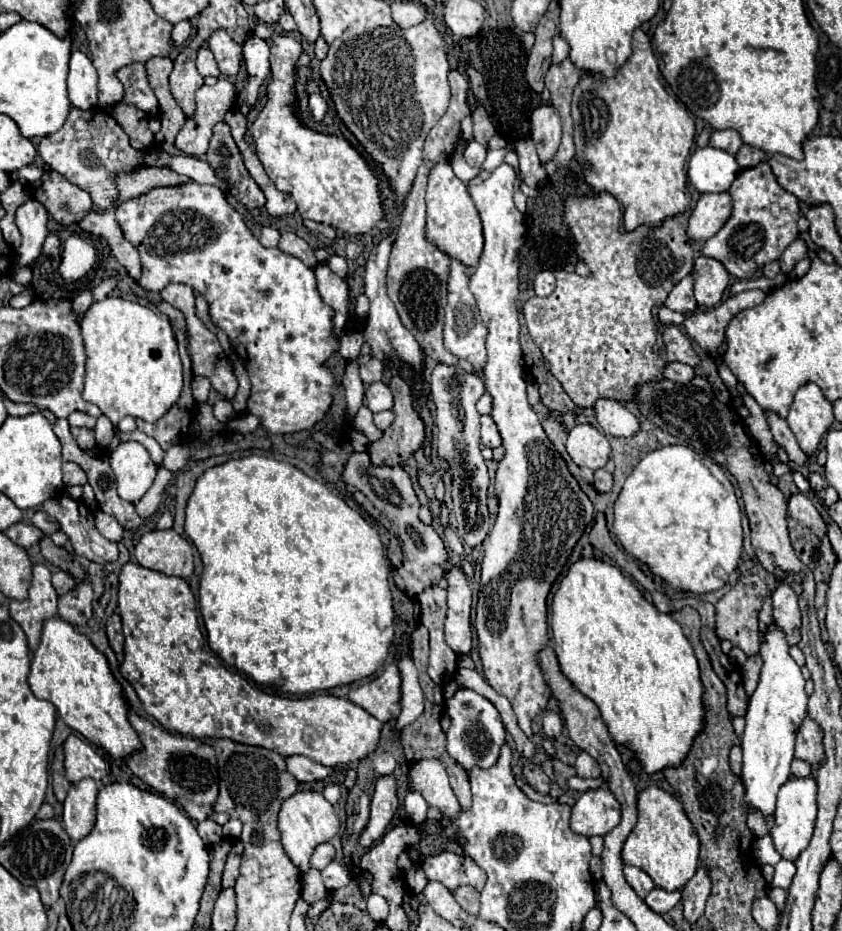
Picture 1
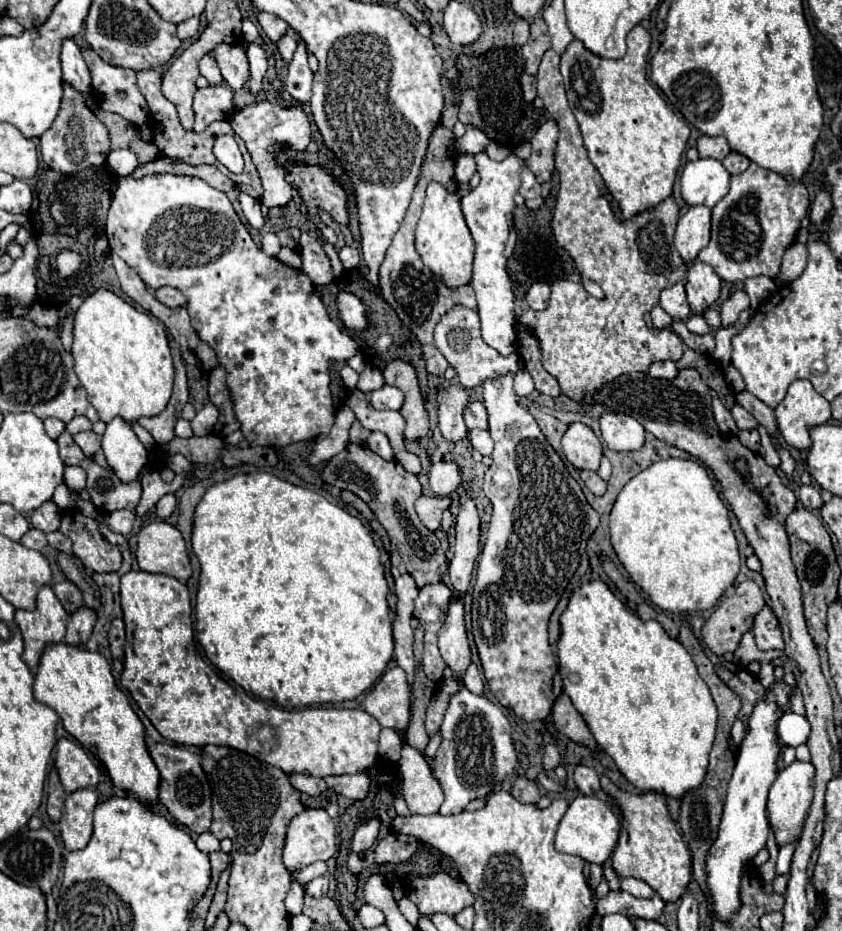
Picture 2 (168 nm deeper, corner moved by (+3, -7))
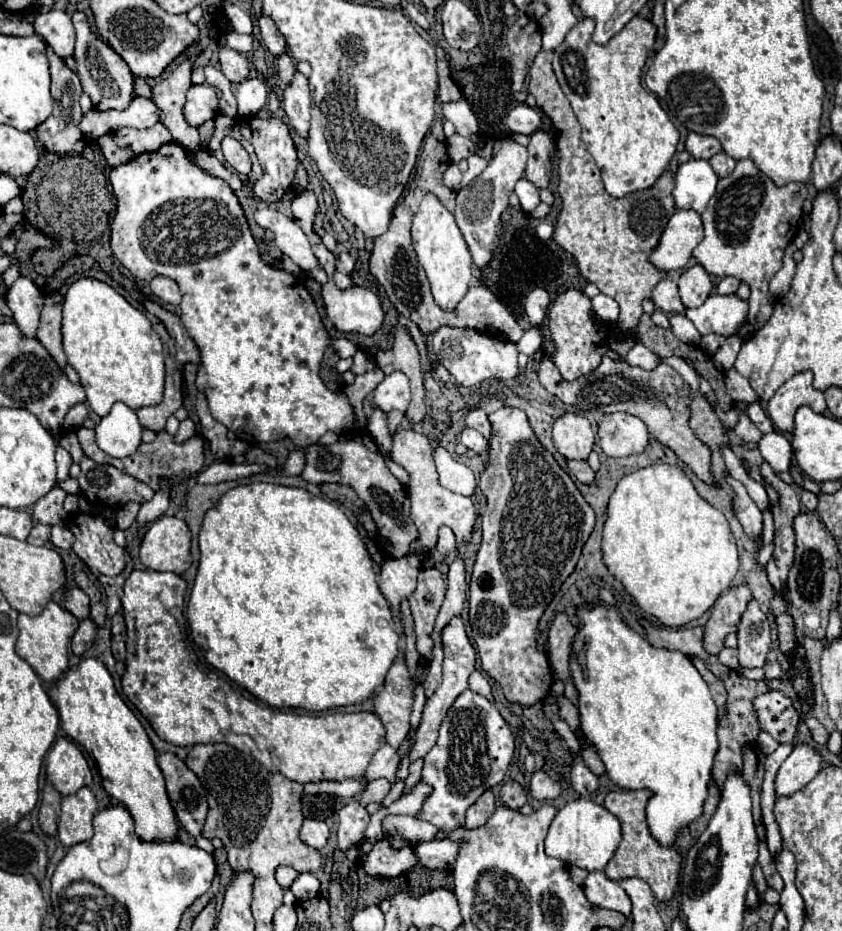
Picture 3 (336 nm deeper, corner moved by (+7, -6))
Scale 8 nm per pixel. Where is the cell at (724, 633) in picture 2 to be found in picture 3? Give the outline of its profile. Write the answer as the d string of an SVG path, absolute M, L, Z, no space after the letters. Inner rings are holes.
M733 586L725 590L711 610L711 618L705 626L705 650L709 654L719 654L723 648L723 638L737 630L743 610L751 600L747 586Z

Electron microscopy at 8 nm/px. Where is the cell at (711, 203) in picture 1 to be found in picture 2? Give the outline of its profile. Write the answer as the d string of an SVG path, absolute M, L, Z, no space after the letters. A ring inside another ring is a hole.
M705 205L687 207L679 217L675 231L675 247L679 255L687 259L695 259L697 253L709 243L711 237L711 209Z

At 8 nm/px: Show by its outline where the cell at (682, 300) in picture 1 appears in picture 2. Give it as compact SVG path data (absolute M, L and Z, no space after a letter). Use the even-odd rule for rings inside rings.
M675 283L673 287L667 287L661 291L661 301L659 305L673 317L673 319L689 319L691 317L691 309L685 297L685 285L683 283Z

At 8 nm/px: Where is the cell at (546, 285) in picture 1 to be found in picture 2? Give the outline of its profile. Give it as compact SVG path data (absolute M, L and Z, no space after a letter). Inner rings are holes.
M533 283L527 291L527 303L531 309L535 311L541 311L547 307L549 303L549 285L547 283Z

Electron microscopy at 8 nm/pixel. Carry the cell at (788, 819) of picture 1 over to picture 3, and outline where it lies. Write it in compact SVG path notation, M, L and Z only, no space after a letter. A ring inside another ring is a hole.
M797 744L787 760L781 764L779 774L775 778L777 796L779 794L793 794L801 790L815 774L823 768L823 758L811 744Z

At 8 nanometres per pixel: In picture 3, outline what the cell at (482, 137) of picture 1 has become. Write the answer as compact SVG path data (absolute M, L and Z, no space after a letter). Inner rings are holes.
M437 60L437 74L439 74L439 100L441 100L441 102L463 100L461 90L459 90L457 84L451 80L447 60Z

